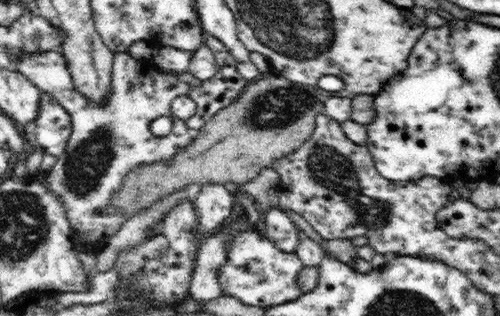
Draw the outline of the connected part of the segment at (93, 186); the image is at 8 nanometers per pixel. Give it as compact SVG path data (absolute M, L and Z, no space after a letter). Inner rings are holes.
M62 51L22 52L20 59L16 59L17 71L24 74L43 94L52 95L60 106L68 111L72 121L72 132L65 153L58 156L54 168L42 175L41 179L48 189L56 193L60 201L64 202L65 213L68 214L73 231L72 243L78 251L88 253L96 253L105 246L108 239L114 236L127 220L117 213L109 213L106 206L114 190L120 187L122 177L127 171L142 163L147 165L148 163L168 163L168 159L175 157L176 151L190 146L192 139L198 135L198 131L186 128L182 119L175 121L175 129L164 139L152 136L150 132L151 122L162 116L170 117L170 105L174 99L189 93L188 84L178 80L173 74L162 71L152 59L136 58L128 52L113 52L112 61L108 95L97 103L76 88L70 66L68 66L68 58L62 54Z

